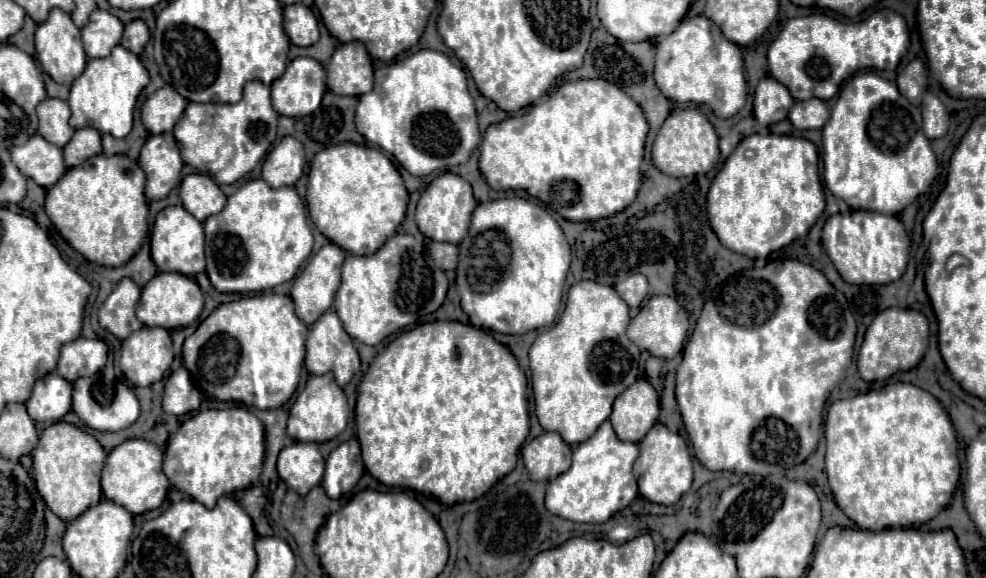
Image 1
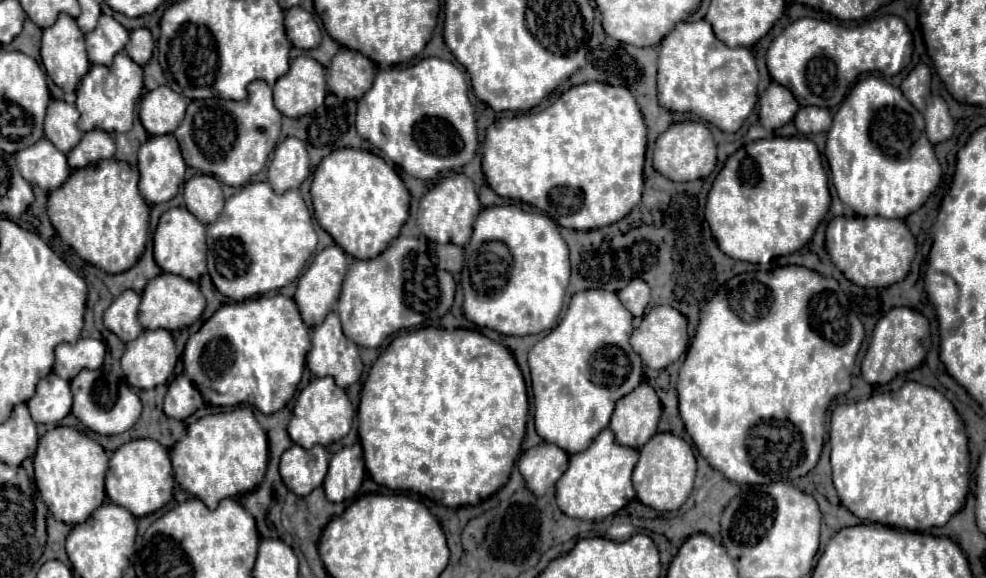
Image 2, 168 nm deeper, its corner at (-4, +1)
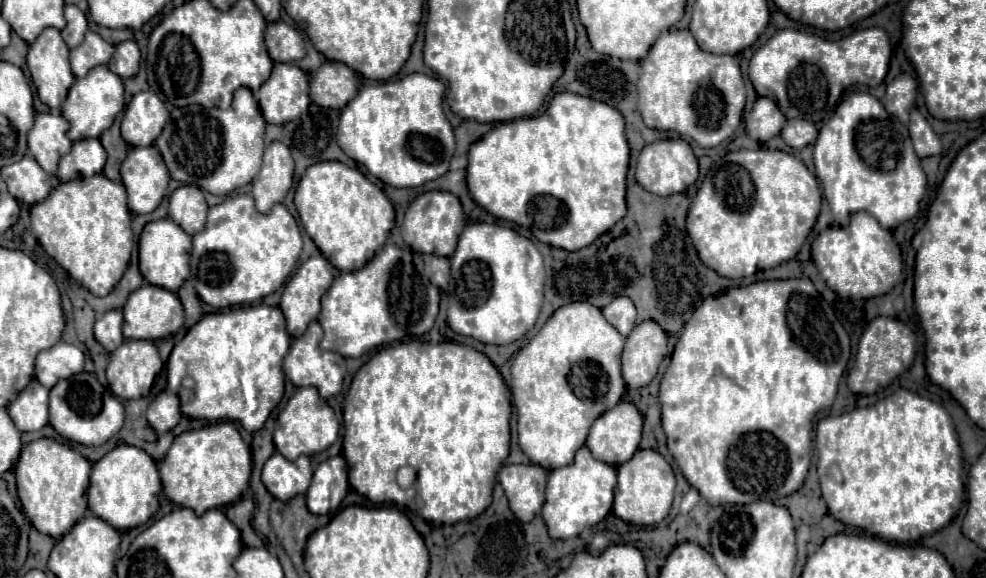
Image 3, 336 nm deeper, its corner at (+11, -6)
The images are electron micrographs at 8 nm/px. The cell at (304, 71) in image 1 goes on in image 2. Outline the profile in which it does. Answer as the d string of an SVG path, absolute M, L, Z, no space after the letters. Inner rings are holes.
M307 56L295 58L289 72L273 85L274 104L289 118L315 112L324 104L325 94L325 68Z

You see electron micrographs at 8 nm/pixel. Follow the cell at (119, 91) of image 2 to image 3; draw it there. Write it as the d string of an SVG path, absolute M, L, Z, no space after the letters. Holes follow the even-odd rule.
M100 65L92 69L82 79L76 79L74 85L68 91L66 101L62 103L62 115L70 123L68 129L68 139L78 141L86 137L100 137L114 121L114 117L120 113L124 107L124 83L116 73L112 73L106 65Z

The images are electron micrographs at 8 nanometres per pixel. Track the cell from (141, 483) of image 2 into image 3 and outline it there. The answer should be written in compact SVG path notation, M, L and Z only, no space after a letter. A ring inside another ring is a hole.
M118 445L108 451L98 463L92 467L90 487L88 487L88 503L90 511L108 521L118 531L126 531L138 525L144 525L158 511L158 497L162 485L154 459L132 445Z

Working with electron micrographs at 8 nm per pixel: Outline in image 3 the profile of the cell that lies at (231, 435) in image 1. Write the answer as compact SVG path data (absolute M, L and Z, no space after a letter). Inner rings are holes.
M232 421L206 425L198 431L186 431L174 437L166 457L158 461L158 471L166 497L182 507L190 507L196 515L234 503L248 489L252 469L250 447Z

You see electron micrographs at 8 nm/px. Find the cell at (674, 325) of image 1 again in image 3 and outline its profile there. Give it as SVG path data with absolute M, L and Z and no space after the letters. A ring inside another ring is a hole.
M644 321L626 337L622 351L622 377L628 387L648 385L668 351L668 335L656 321Z

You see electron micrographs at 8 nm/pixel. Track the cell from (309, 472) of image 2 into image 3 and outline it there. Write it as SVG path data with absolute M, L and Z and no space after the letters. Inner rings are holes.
M274 453L264 463L264 469L262 469L262 481L264 481L266 489L280 501L290 501L292 497L296 497L300 493L306 493L306 489L310 485L310 479L312 479L312 465L310 465L308 457L298 457L296 461L288 461L280 453Z

